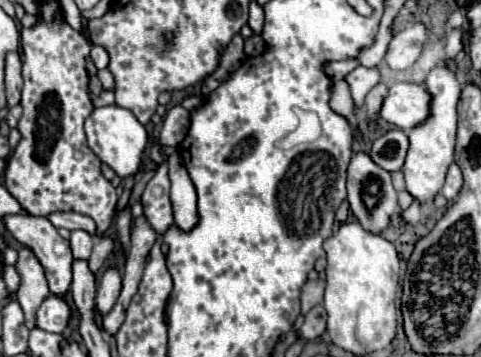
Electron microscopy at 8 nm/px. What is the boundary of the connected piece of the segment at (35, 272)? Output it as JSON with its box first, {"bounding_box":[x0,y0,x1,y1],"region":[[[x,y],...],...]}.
{"bounding_box":[16,249,50,329],"region":[[[20,249],[18,261],[16,261],[16,271],[20,275],[20,287],[18,287],[18,303],[24,309],[26,315],[26,327],[32,329],[36,319],[34,313],[38,305],[44,301],[44,297],[50,295],[48,281],[44,277],[44,269],[40,261],[34,257],[30,249]]]}

